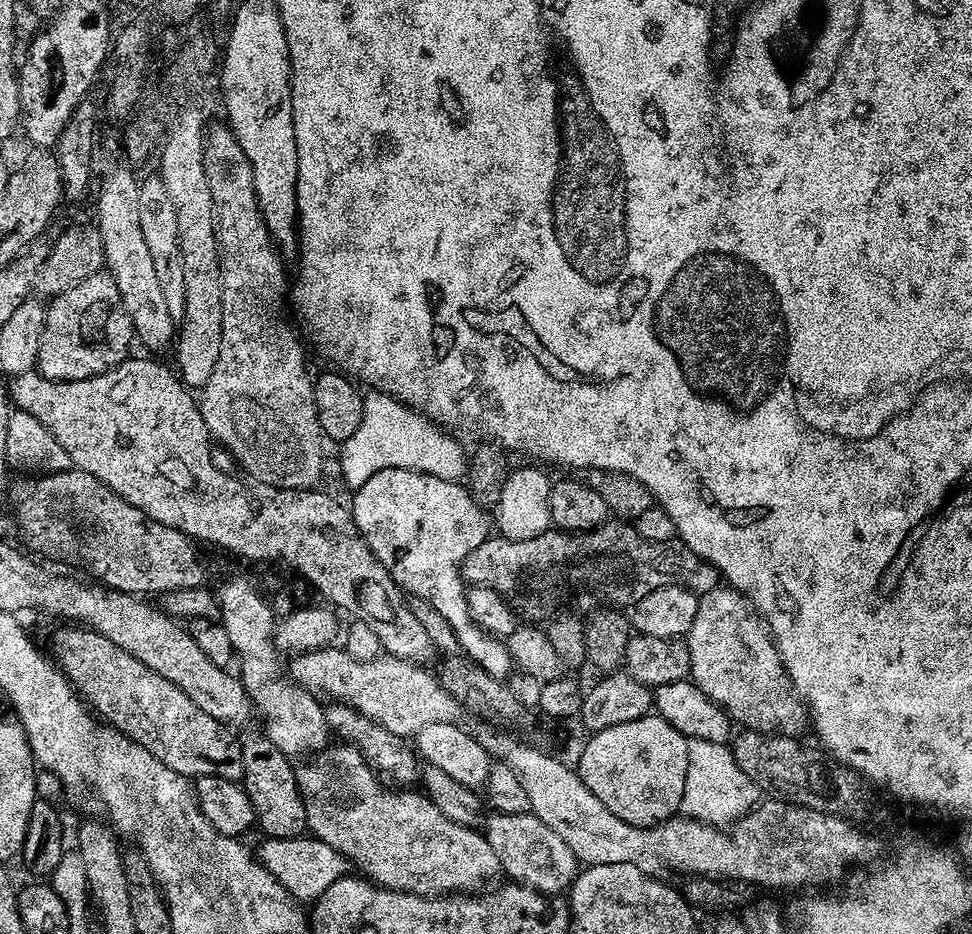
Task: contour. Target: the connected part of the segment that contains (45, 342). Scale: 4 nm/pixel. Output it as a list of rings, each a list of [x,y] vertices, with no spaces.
[[[55,297],[49,305],[47,324],[42,338],[38,368],[49,380],[86,381],[101,376],[129,359],[129,350],[135,338],[135,321],[119,301],[113,300],[63,300]]]

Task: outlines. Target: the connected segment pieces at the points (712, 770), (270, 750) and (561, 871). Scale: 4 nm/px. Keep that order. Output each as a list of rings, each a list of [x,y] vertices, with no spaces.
[[[692,740],[688,749],[690,770],[686,778],[686,794],[680,807],[680,812],[687,819],[700,820],[703,824],[724,830],[739,824],[761,803],[761,785],[757,777],[738,763],[735,751],[727,743],[715,744],[710,740]]]
[[[259,734],[253,740],[245,739],[243,745],[246,780],[247,783],[252,783],[250,792],[254,797],[256,807],[259,809],[259,815],[262,817],[262,826],[264,824],[265,830],[268,831],[267,835],[273,840],[301,839],[309,831],[308,805],[305,794],[300,793],[300,780],[296,777],[295,770],[292,769],[293,761],[264,734]]]
[[[498,812],[495,815],[484,827],[484,835],[502,857],[503,867],[511,879],[547,896],[560,896],[574,886],[580,873],[580,861],[561,835],[532,812],[524,815]]]

